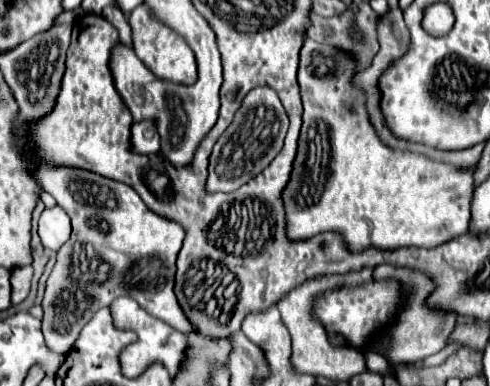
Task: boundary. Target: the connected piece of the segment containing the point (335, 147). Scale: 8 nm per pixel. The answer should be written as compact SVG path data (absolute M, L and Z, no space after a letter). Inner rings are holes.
M303 37L303 49L299 51L299 85L301 85L301 99L303 99L303 109L305 109L303 111L303 127L301 127L301 135L299 135L299 149L297 149L297 157L295 157L295 163L293 163L291 179L289 179L287 187L283 189L287 239L291 239L291 241L307 241L307 239L311 239L311 237L315 237L319 233L333 231L333 233L341 235L341 239L345 241L345 245L347 245L347 249L351 253L363 253L369 247L383 249L383 251L395 251L395 249L401 249L401 247L433 249L433 247L439 247L439 245L443 245L443 243L459 237L459 235L465 235L467 227L469 227L469 219L471 219L469 205L471 205L471 197L473 197L473 169L469 169L469 171L457 171L451 165L435 163L435 161L429 161L429 159L425 159L421 155L415 155L415 153L409 153L409 151L389 149L387 145L383 145L379 141L379 137L375 135L375 129L371 127L369 119L367 119L367 113L365 113L365 107L363 107L363 95L357 89L351 87L351 77L353 77L353 63L343 53L335 51L329 45L313 43L313 39ZM315 123L325 123L325 127L327 127L327 143L329 143L329 147L323 147L323 159L321 159L319 165L317 165L317 147L315 147L317 137L309 135L309 129Z

